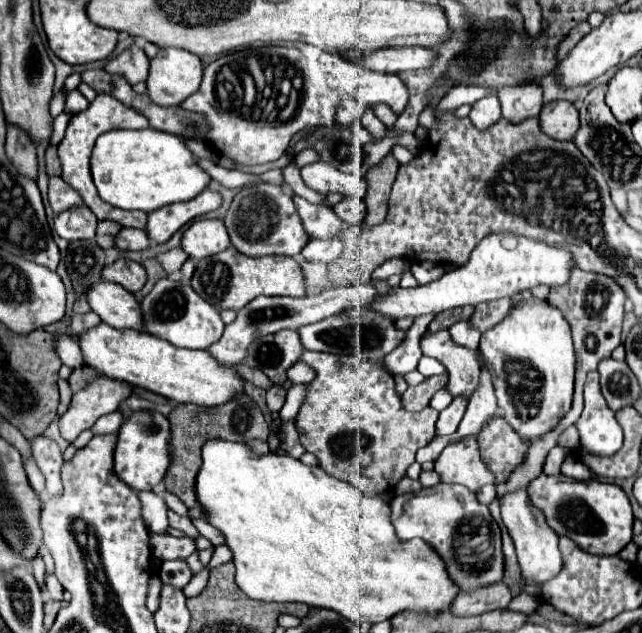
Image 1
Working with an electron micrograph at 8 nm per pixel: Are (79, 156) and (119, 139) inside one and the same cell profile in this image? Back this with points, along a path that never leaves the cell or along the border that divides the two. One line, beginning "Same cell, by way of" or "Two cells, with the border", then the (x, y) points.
Two cells, with the border (148, 214), (139, 210), (119, 209), (103, 201), (91, 175), (90, 158), (96, 140), (101, 135), (115, 129), (141, 130), (148, 129), (150, 126)

